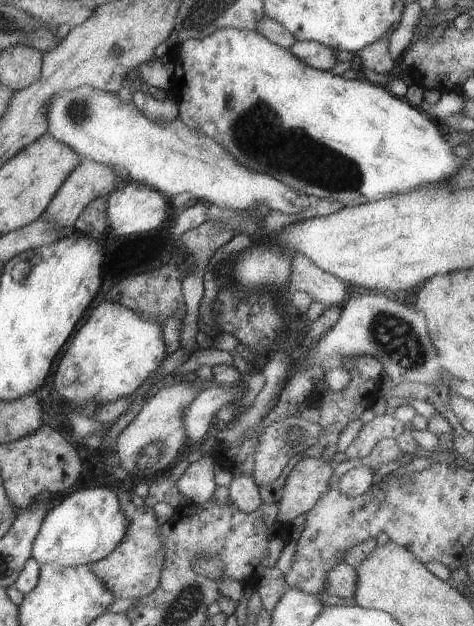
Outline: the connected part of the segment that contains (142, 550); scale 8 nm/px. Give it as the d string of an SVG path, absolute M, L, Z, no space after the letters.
M127 492L118 494L117 498L122 514L130 522L126 538L122 538L120 544L108 556L94 562L94 564L91 563L89 565L90 572L94 572L94 576L98 580L102 580L102 584L116 596L116 599L138 599L147 596L158 586L164 562L164 546L162 546L162 540L158 536L159 525L152 506L140 508L134 506Z

